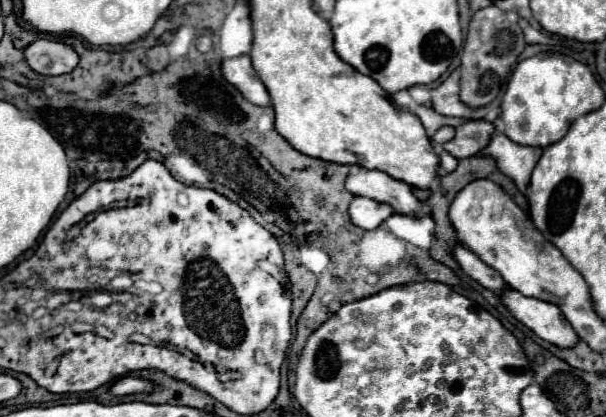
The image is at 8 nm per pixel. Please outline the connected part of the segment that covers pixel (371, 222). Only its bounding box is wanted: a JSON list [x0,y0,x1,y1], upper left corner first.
[348,197,392,229]

